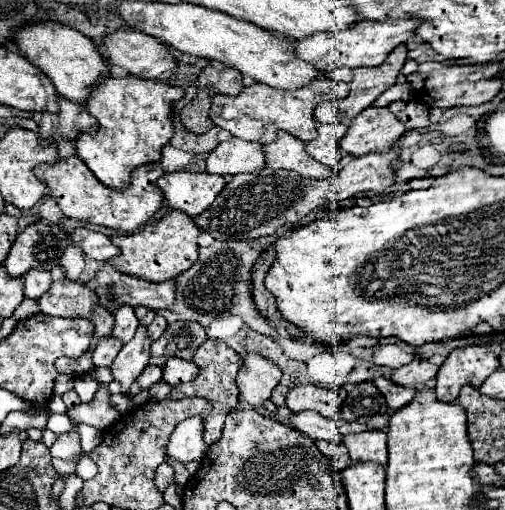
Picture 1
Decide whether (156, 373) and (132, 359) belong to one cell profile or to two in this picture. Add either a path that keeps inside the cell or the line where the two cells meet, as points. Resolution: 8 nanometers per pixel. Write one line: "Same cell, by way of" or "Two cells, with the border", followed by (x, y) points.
Two cells, with the border (129, 395), (131, 385), (138, 379), (138, 376), (140, 376), (140, 374), (149, 365)

